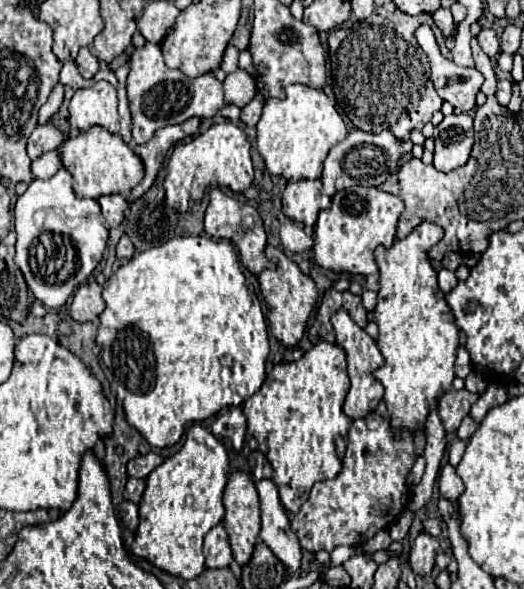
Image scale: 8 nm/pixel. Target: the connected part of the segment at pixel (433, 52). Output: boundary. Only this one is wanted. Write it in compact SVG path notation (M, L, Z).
M419 25L415 31L419 47L431 63L431 81L441 99L451 103L457 111L475 107L475 97L483 85L483 75L475 67L461 67L445 59L439 51L435 35L429 25Z

